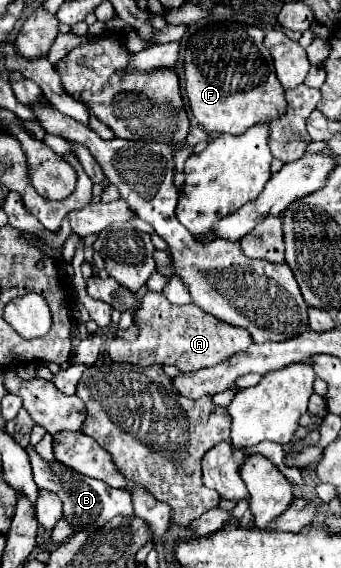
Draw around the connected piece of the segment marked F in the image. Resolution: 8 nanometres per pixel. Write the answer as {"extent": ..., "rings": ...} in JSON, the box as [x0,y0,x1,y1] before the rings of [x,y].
{"extent":[182,19,286,135],"rings":[[[234,19],[208,21],[188,35],[182,51],[186,97],[196,121],[212,133],[242,135],[248,127],[272,121],[286,107],[274,63],[264,47],[264,31]]]}

